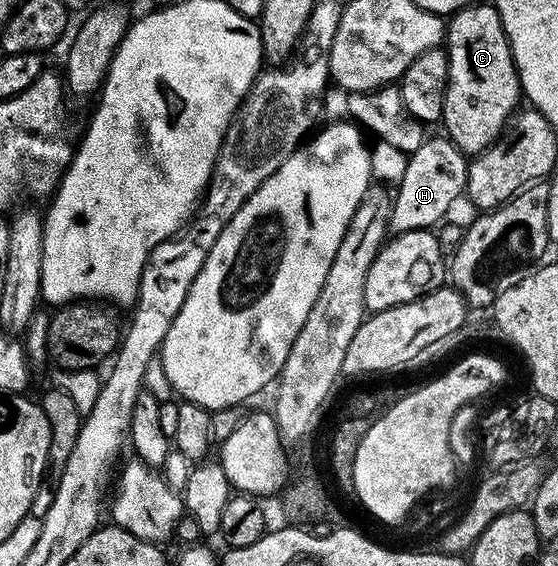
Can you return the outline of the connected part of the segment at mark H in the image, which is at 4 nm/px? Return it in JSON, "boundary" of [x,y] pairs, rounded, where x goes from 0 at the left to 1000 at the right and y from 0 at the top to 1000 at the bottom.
{"boundary":[[[801,240],[762,246],[731,277],[726,307],[708,332],[695,387],[701,410],[713,413],[787,399],[797,389],[794,383],[808,373],[810,360],[833,339],[841,290],[841,279]]]}

